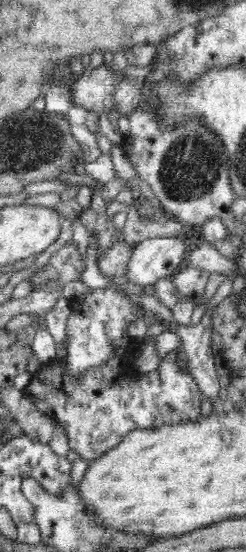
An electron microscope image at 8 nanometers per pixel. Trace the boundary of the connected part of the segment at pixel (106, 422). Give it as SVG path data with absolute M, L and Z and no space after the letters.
M134 340L128 351L123 352L121 358L115 356L109 364L91 368L79 378L69 374L66 369L65 358L55 358L53 363L45 365L37 374L32 376L28 386L25 388L26 394L33 400L39 411L51 417L55 420L56 425L61 425L67 431L69 448L77 453L78 458L84 458L88 461L95 460L103 456L104 452L115 448L131 431L158 427L162 424L175 423L187 419L193 420L201 414L200 403L203 398L200 388L194 377L179 366L183 362L177 360L177 352L173 352L165 360L161 360L156 370L137 375L135 380L129 380L127 375L130 374L131 369L134 369L133 353L141 343L140 340Z

